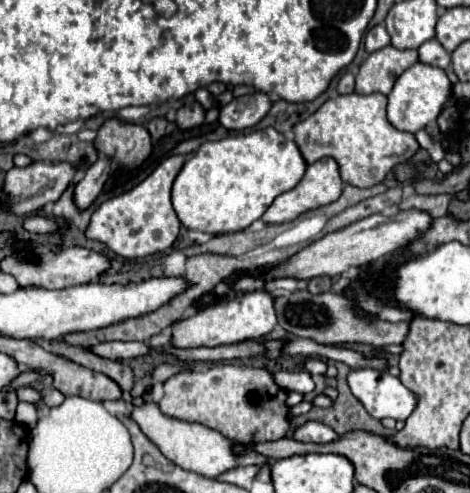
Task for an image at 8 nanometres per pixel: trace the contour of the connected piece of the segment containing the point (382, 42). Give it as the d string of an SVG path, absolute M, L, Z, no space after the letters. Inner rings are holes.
M380 23L380 25L372 27L368 31L368 35L366 35L366 51L372 53L372 51L378 51L378 49L382 49L386 45L390 45L390 35L388 35L386 27Z

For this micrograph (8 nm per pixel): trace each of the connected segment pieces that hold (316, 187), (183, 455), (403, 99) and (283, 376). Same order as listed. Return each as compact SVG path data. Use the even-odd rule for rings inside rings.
M320 159L320 161L312 163L312 165L308 165L306 175L302 177L302 181L292 191L286 191L286 193L282 193L282 195L278 195L274 199L274 203L268 207L268 211L262 215L262 219L266 223L286 223L286 221L292 221L300 213L306 213L306 211L312 211L316 207L322 207L322 205L328 205L328 203L336 201L342 195L342 185L344 183L340 179L338 163L334 159Z
M146 403L142 407L134 407L132 419L138 423L142 433L156 443L156 447L162 451L164 457L180 465L182 469L194 471L204 477L218 477L220 473L236 467L236 465L264 465L267 458L264 455L258 455L254 451L246 451L244 455L232 455L232 441L220 435L218 431L204 427L200 423L186 423L180 419L166 417L156 403Z
M418 61L396 79L394 89L388 95L388 121L400 131L416 133L424 129L428 123L434 123L438 119L444 103L450 97L452 97L452 83L446 71Z
M280 370L273 374L274 380L279 387L288 392L308 394L315 389L315 383L308 372L290 372Z

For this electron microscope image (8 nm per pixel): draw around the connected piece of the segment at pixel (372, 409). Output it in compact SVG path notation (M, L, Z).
M352 371L348 375L348 385L354 397L358 397L366 411L376 419L408 419L416 409L416 393L408 391L398 377L392 377L386 371Z

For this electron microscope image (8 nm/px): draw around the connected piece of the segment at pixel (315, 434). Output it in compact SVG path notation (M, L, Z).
M308 421L302 427L298 427L294 433L296 441L306 441L306 443L332 443L338 437L340 435L334 429L318 423L318 421Z

